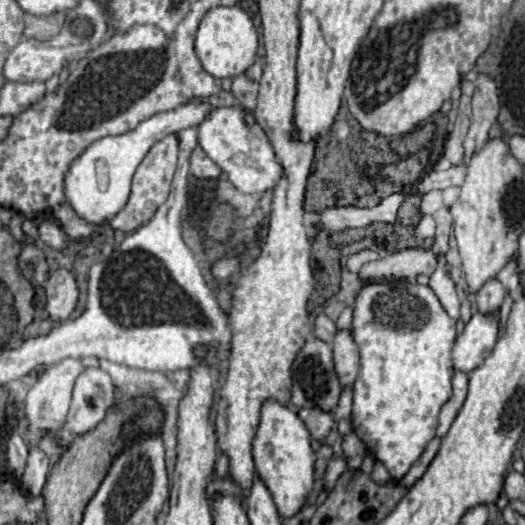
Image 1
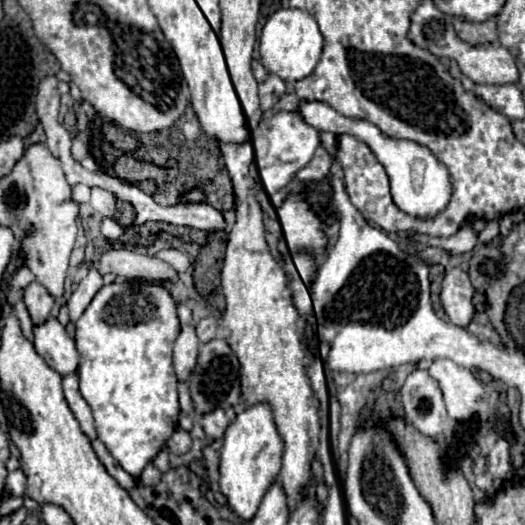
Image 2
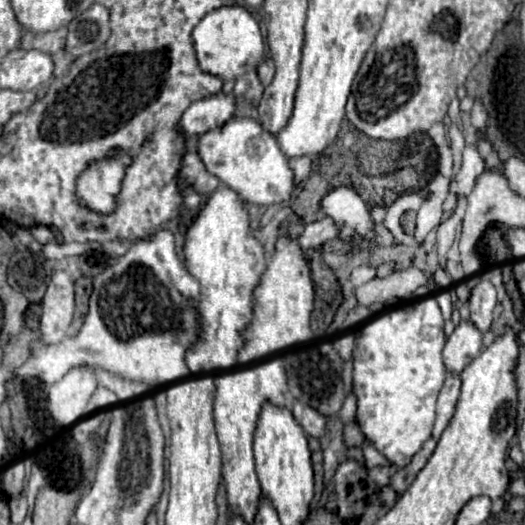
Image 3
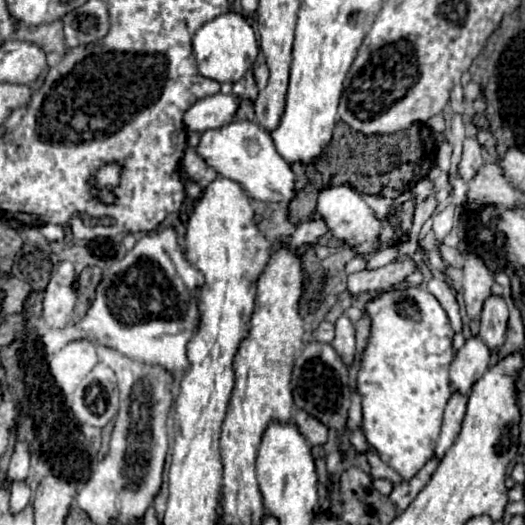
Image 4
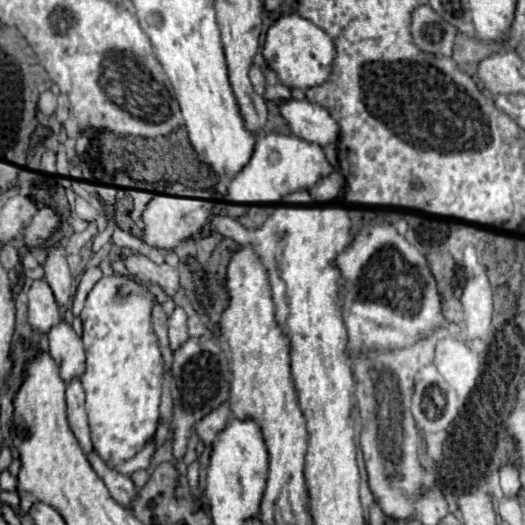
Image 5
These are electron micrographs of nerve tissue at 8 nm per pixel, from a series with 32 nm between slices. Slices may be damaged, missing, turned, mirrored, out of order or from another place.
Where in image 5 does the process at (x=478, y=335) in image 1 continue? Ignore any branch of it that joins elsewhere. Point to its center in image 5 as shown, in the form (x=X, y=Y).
(x=66, y=349)

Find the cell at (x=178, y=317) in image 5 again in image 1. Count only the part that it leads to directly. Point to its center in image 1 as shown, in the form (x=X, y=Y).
(x=345, y=352)

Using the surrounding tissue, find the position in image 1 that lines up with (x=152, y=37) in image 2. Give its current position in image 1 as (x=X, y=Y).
(x=378, y=39)

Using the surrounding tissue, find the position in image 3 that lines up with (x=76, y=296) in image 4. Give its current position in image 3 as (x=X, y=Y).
(x=71, y=310)

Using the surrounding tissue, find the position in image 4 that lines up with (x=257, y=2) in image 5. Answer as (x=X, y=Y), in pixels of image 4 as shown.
(x=262, y=3)

